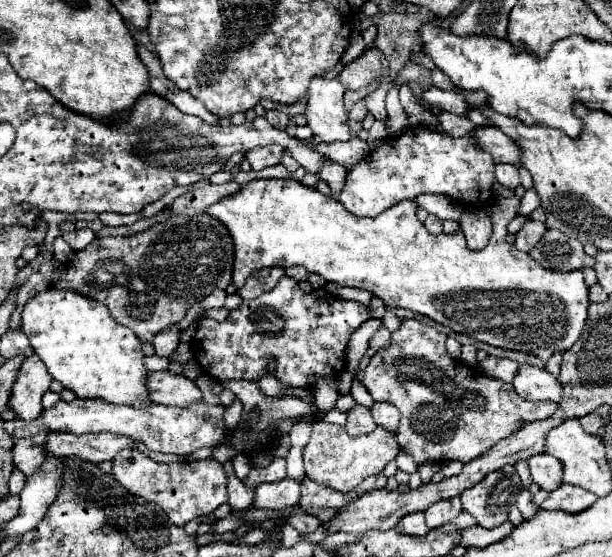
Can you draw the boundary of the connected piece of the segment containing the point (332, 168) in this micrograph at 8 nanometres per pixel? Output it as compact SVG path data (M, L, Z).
M326 159L324 169L322 169L322 173L320 173L320 179L330 185L332 197L338 199L338 195L340 195L340 191L342 191L342 187L344 187L344 181L346 181L346 169L344 169L342 165Z

